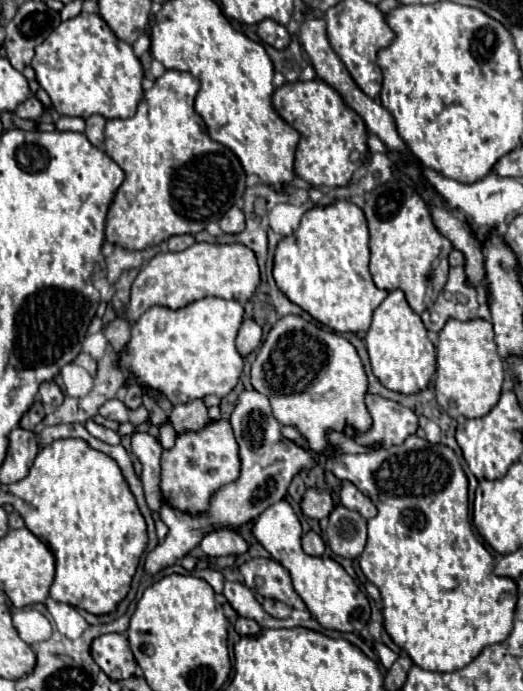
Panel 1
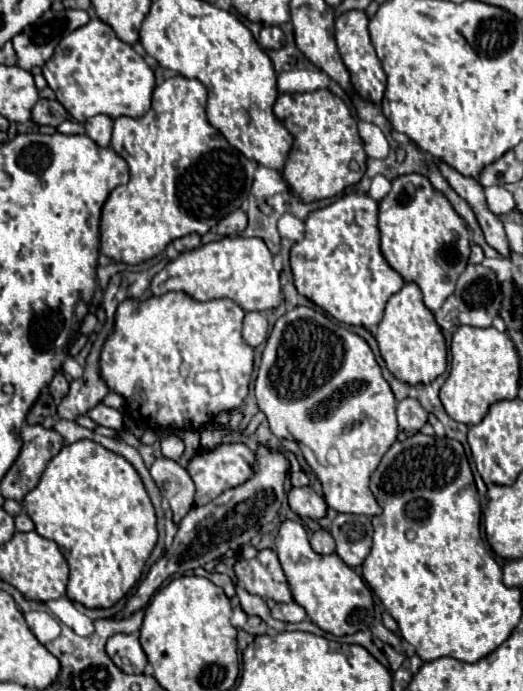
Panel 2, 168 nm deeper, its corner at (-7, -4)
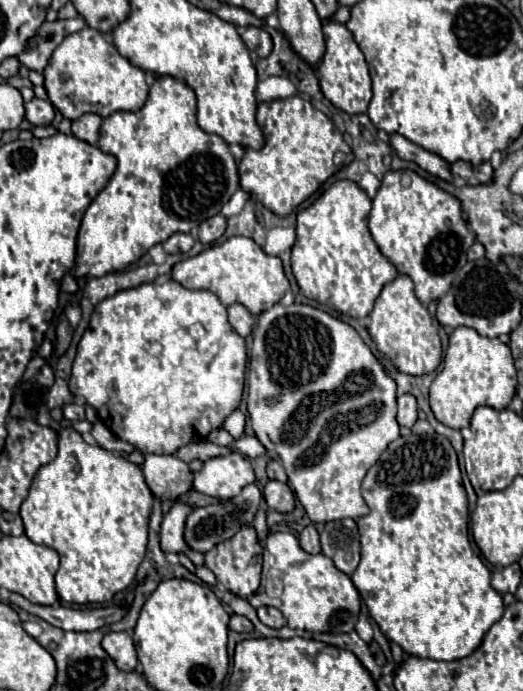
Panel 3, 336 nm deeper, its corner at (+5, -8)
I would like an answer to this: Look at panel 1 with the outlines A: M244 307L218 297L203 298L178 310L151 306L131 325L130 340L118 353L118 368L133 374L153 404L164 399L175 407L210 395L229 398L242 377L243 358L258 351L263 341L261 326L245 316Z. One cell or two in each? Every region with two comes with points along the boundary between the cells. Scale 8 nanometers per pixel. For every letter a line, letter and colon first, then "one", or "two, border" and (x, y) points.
A: two, border (245, 316), (235, 336), (236, 349), (243, 357)

